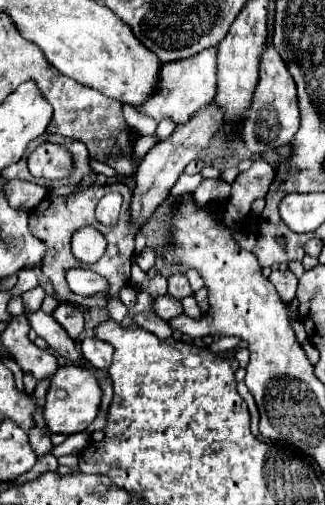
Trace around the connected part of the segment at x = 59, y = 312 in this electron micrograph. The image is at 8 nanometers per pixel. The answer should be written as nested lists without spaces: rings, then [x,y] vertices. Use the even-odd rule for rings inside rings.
[[[60,303],[60,305],[54,309],[52,317],[66,329],[66,333],[68,333],[72,339],[78,339],[78,337],[80,337],[82,329],[84,329],[84,317],[82,317],[82,313],[80,313],[78,307],[74,307],[74,305],[70,305],[70,303]]]

